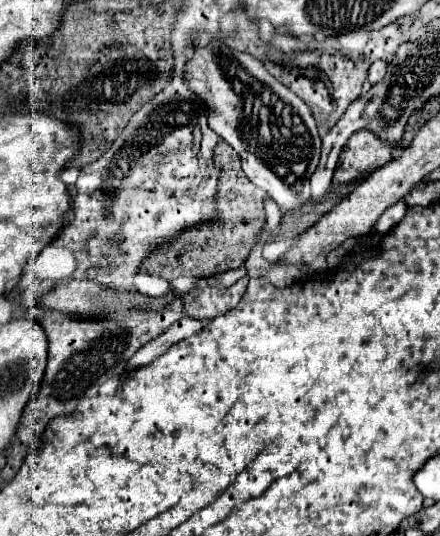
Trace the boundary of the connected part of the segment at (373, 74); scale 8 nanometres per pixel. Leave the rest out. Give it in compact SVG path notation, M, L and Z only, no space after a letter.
M375 61L369 67L369 81L371 81L371 85L377 83L377 81L381 81L385 77L385 73L387 73L387 65L383 61Z

